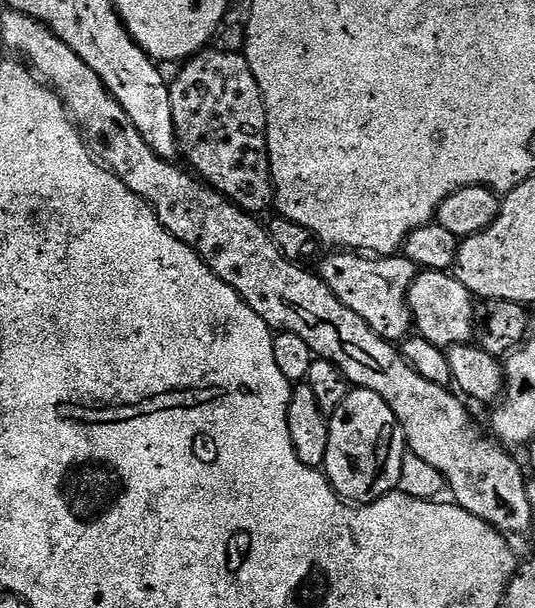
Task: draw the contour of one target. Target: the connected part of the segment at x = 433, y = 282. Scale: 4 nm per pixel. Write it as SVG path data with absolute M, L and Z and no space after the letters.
M422 270L408 292L410 316L417 337L443 348L467 345L476 334L476 299L453 273Z

